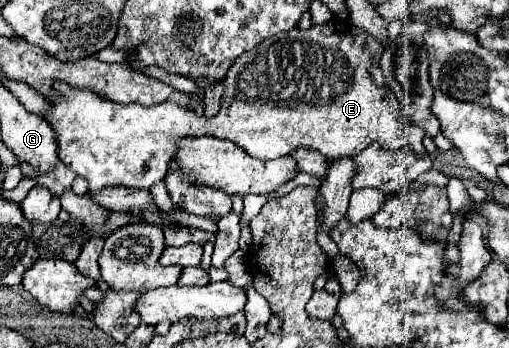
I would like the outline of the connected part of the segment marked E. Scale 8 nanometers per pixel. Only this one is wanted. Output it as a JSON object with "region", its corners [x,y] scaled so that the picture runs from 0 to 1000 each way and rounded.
{"region":[[[648,60],[637,72],[613,72],[605,89],[574,83],[566,95],[546,95],[503,129],[503,141],[479,152],[444,216],[440,296],[424,336],[389,336],[381,319],[361,313],[346,296],[314,296],[283,307],[271,296],[236,302],[193,279],[181,261],[141,256],[134,244],[110,244],[118,284],[102,290],[102,313],[86,330],[110,376],[118,417],[118,463],[149,503],[173,520],[181,555],[204,537],[255,537],[255,543],[295,543],[303,526],[326,509],[330,457],[346,428],[354,394],[401,394],[420,388],[428,399],[452,399],[472,417],[491,451],[503,457],[542,457],[558,451],[585,422],[621,428],[637,451],[692,451],[715,434],[727,411],[743,411],[750,428],[786,434],[798,417],[794,336],[786,325],[786,296],[774,261],[754,244],[743,250],[731,233],[727,193],[743,152],[750,152],[750,124],[723,101],[715,83],[680,66]]]}

